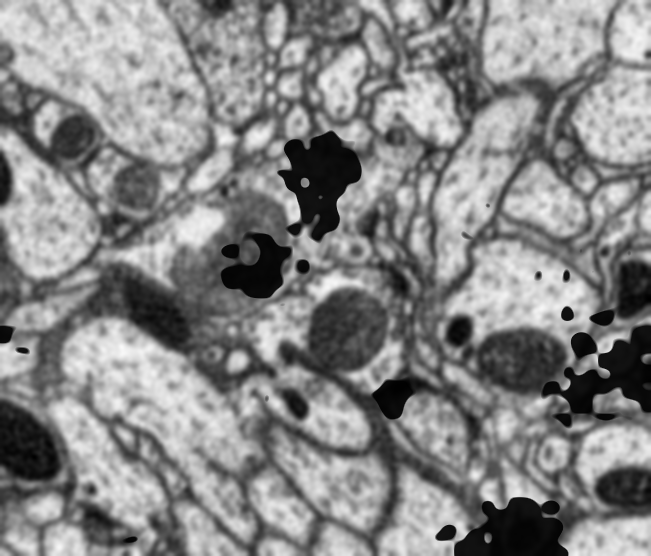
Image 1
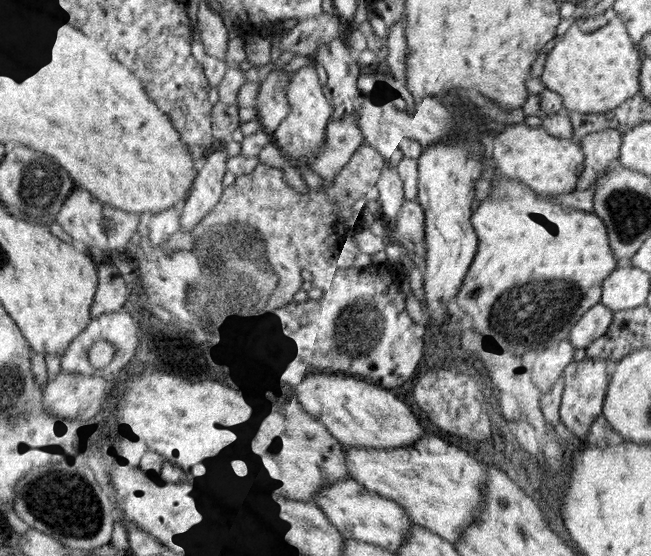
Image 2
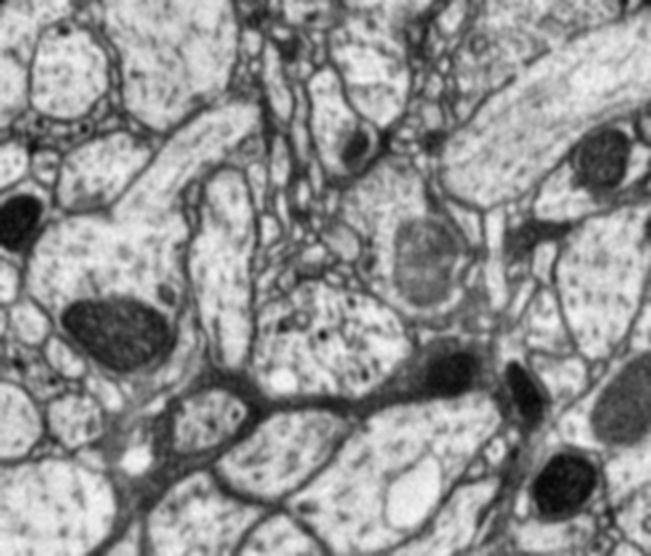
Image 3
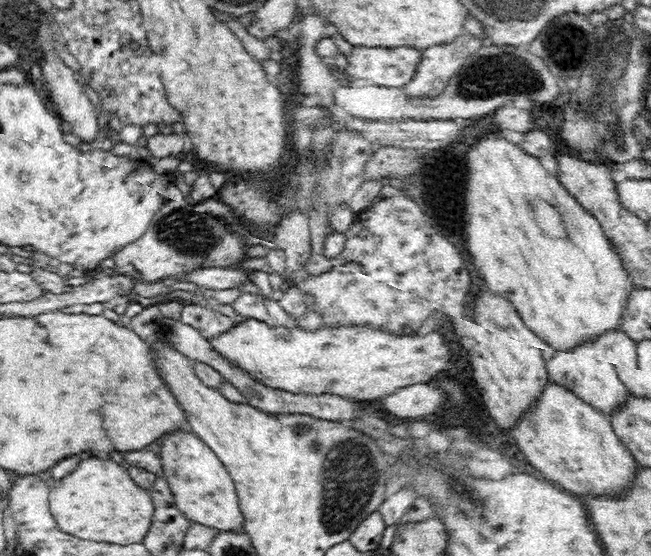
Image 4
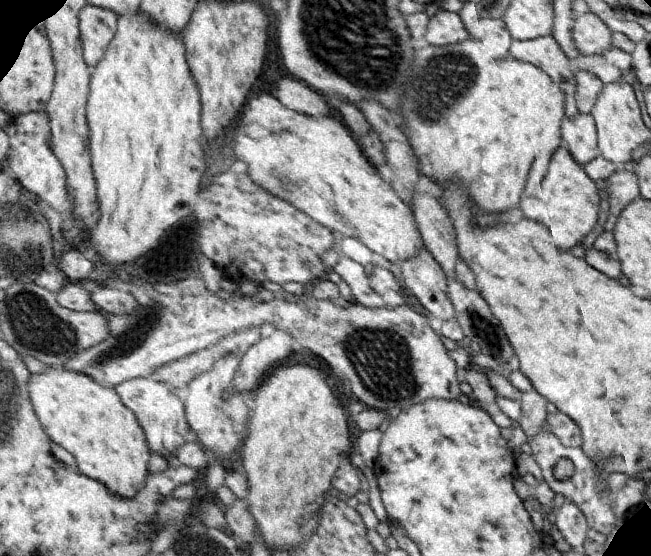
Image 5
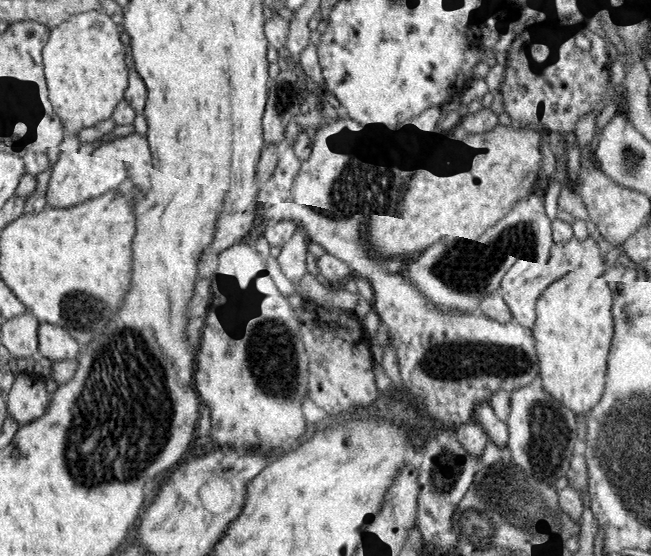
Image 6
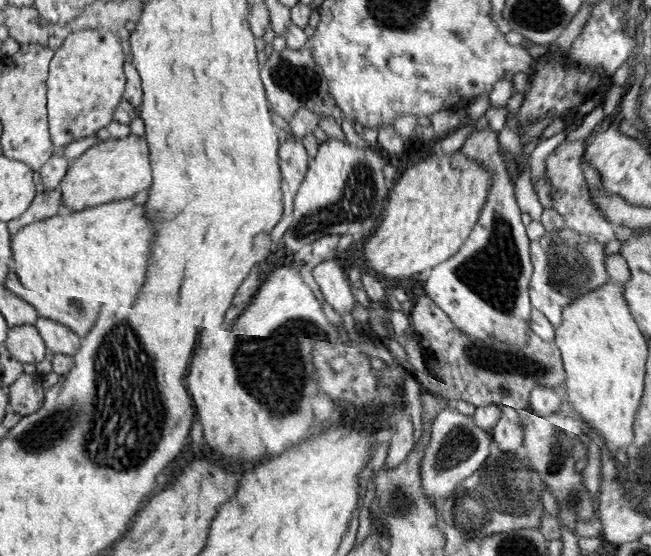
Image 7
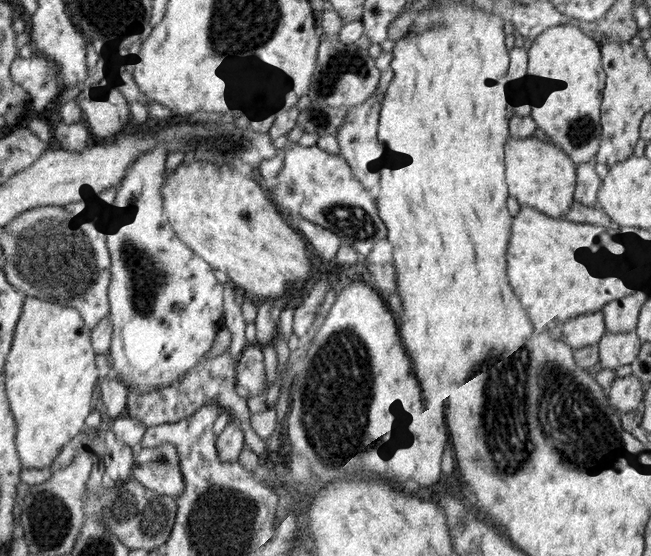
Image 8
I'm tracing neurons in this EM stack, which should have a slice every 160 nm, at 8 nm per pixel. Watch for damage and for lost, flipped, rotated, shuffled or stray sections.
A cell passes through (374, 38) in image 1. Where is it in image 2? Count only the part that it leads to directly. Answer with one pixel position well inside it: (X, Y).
(340, 64)

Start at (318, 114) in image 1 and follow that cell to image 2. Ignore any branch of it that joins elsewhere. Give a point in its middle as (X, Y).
(345, 137)

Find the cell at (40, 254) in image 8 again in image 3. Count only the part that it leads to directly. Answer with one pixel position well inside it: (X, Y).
(542, 325)

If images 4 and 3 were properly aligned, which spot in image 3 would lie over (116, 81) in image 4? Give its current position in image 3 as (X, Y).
(502, 41)

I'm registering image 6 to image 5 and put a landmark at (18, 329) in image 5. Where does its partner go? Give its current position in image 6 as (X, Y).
(555, 439)

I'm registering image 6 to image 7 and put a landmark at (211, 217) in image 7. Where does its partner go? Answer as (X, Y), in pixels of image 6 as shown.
(171, 208)

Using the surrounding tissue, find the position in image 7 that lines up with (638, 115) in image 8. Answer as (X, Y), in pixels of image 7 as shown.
(11, 118)

